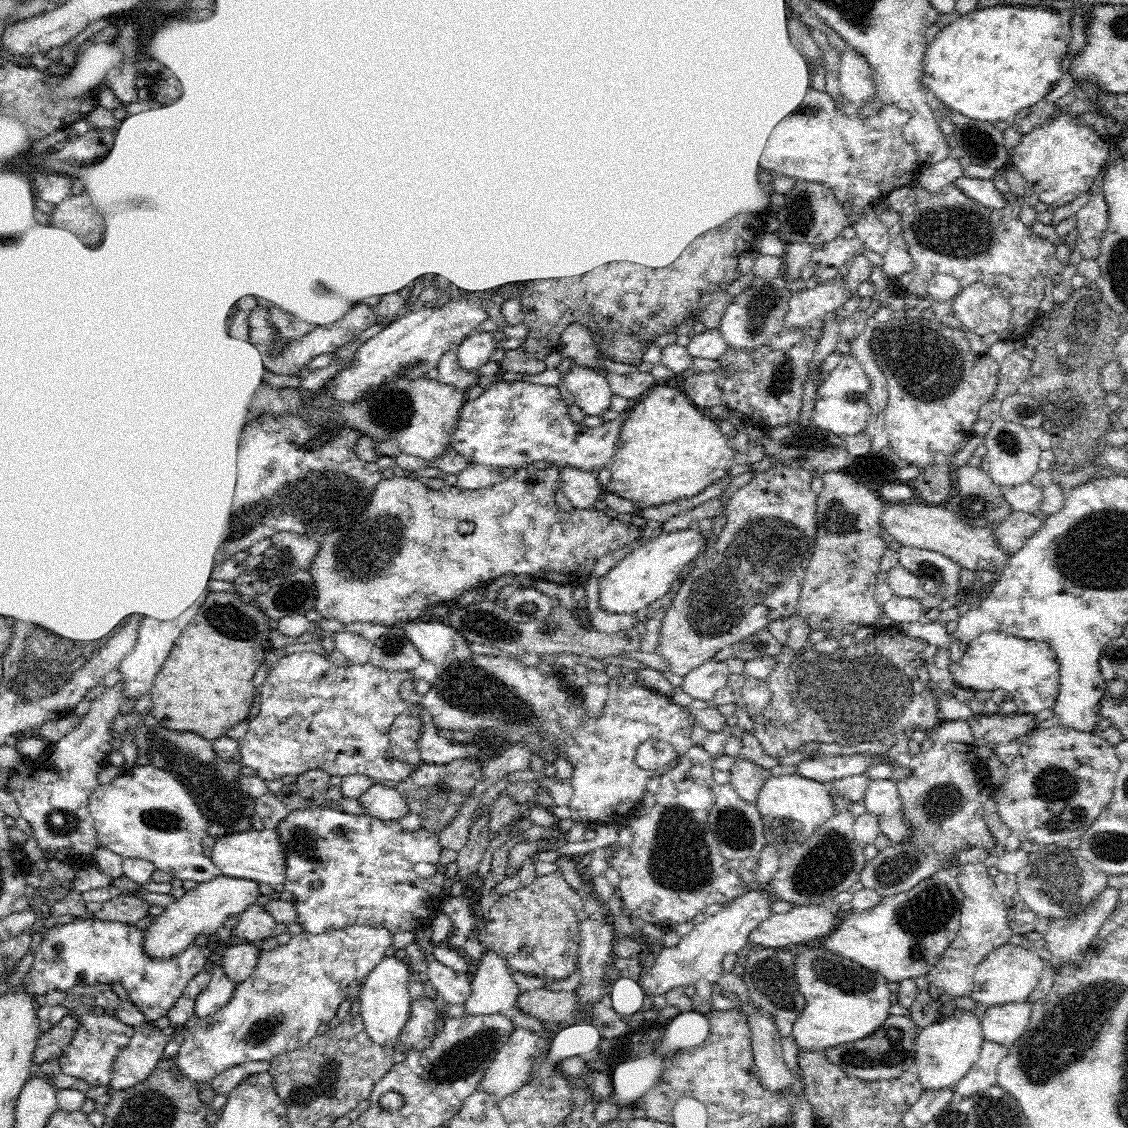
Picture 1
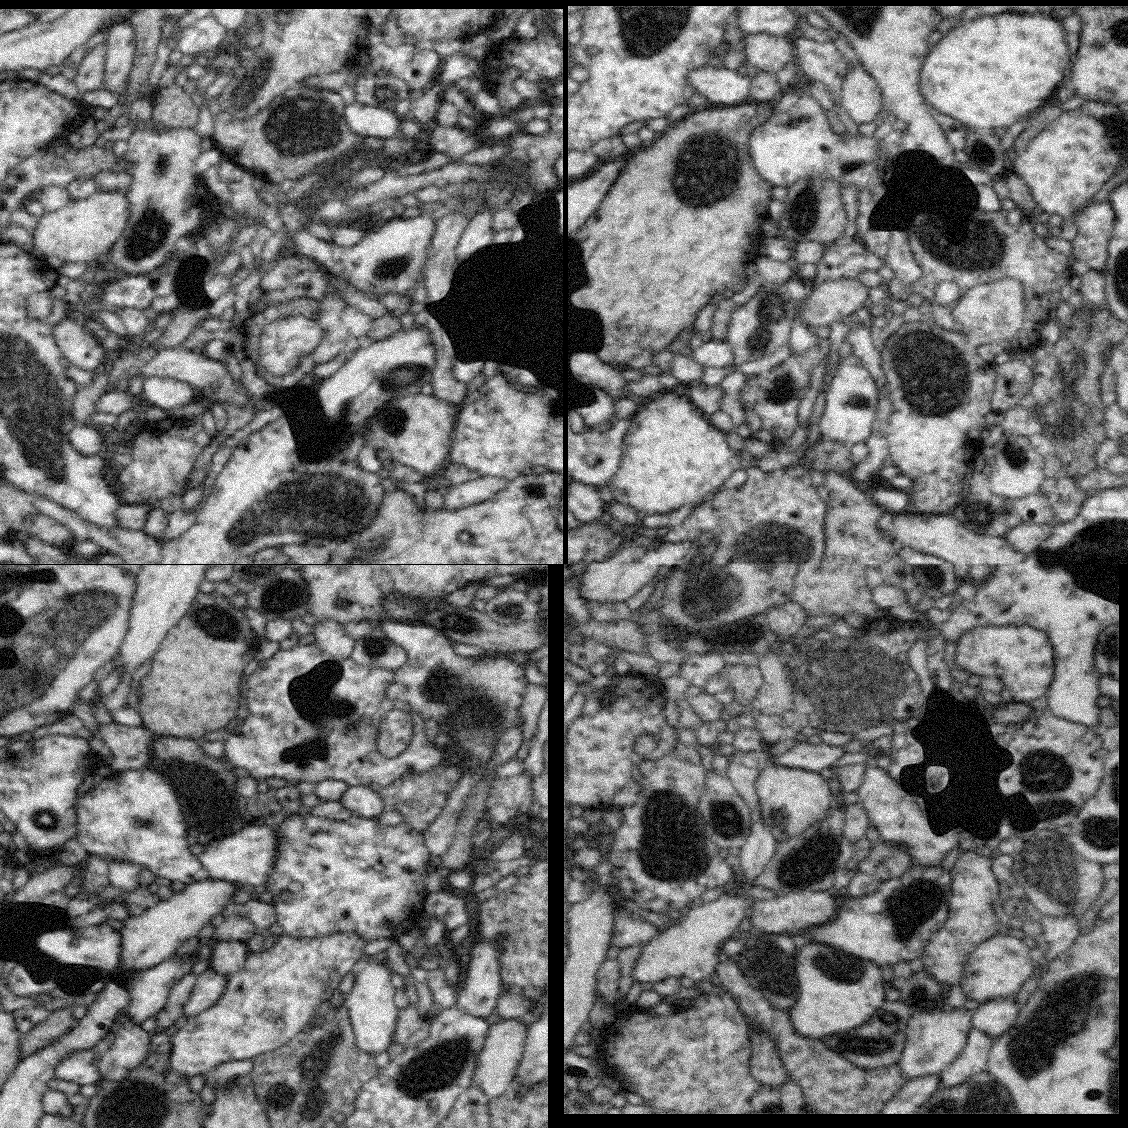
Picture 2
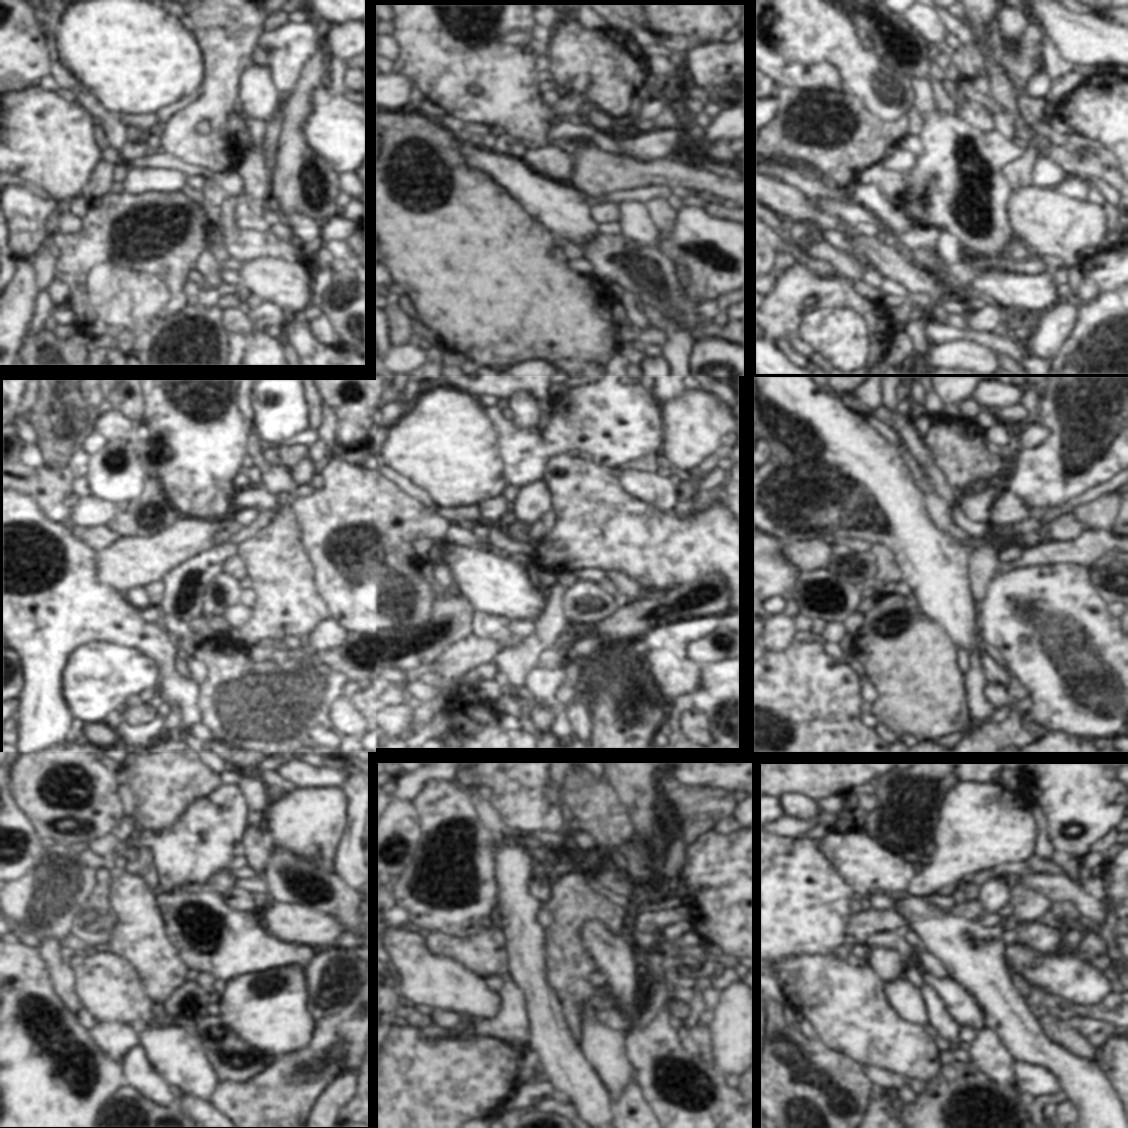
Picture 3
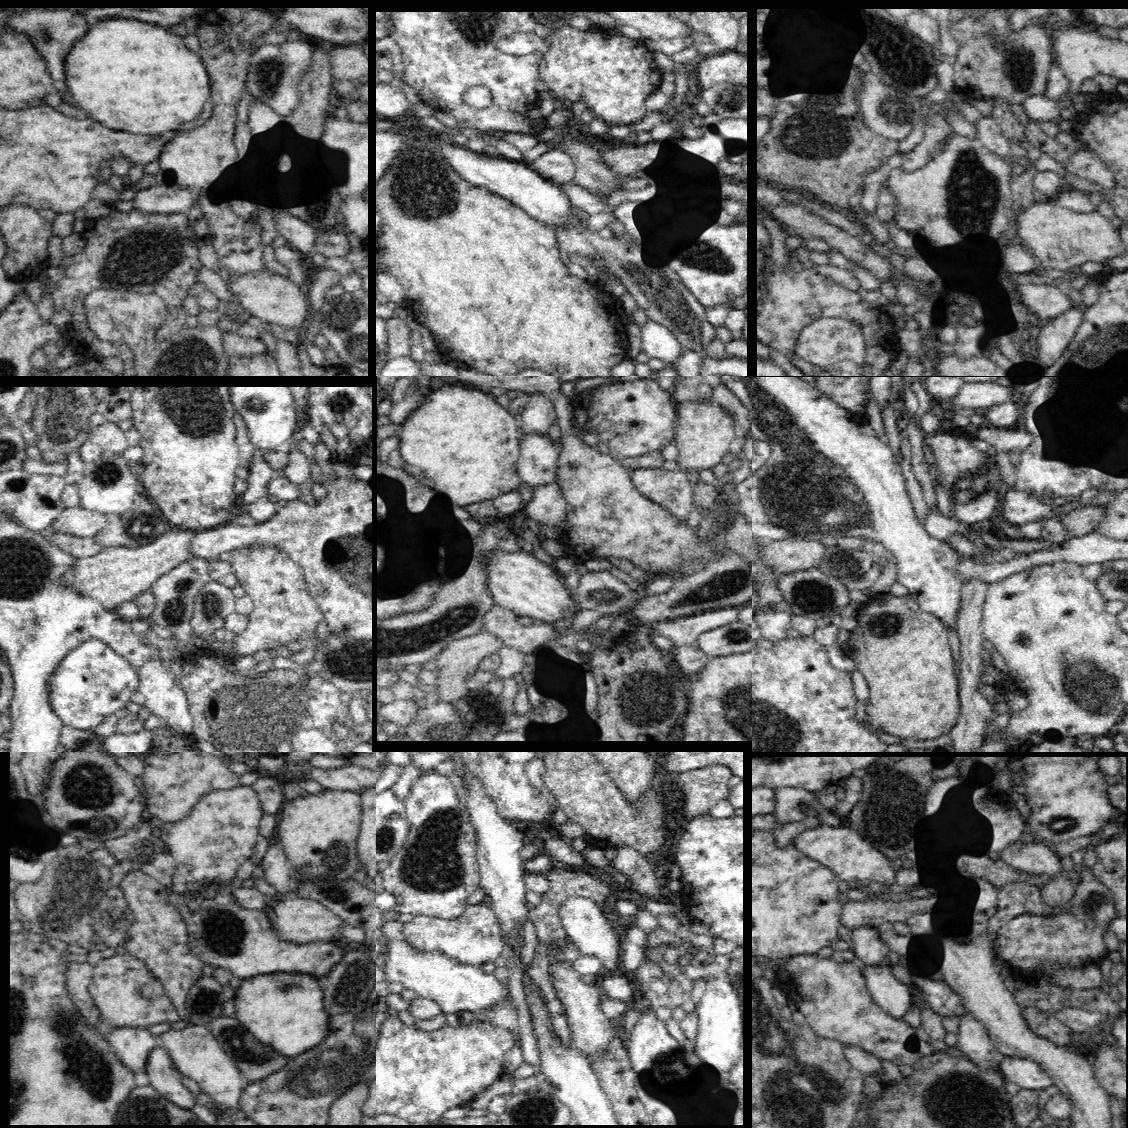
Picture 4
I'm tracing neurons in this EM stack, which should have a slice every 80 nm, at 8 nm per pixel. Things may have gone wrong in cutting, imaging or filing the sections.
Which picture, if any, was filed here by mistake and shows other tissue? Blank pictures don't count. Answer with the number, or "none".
none

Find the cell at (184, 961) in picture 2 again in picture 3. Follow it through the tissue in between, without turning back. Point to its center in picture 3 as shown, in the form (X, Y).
(959, 1003)

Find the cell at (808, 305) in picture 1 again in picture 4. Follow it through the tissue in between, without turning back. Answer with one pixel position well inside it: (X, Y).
(269, 296)

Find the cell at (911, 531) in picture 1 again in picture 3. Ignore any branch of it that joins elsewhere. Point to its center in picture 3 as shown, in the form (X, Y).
(132, 562)

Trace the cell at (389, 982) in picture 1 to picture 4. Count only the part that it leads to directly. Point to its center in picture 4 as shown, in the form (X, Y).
(720, 1042)

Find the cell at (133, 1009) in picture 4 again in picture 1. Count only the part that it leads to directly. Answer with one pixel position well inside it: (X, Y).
(1007, 975)

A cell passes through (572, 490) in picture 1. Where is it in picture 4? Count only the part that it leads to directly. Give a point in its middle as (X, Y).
(549, 505)

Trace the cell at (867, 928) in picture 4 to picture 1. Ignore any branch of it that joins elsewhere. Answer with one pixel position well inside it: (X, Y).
(238, 960)

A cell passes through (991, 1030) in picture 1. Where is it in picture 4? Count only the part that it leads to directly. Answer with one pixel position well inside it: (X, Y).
(132, 1046)

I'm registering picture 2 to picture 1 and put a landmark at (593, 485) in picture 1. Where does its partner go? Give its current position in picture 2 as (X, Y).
(596, 490)

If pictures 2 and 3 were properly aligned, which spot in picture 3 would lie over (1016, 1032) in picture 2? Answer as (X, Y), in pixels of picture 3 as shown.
(93, 1046)

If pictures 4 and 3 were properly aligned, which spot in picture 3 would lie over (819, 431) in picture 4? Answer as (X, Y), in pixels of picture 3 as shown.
(822, 431)

